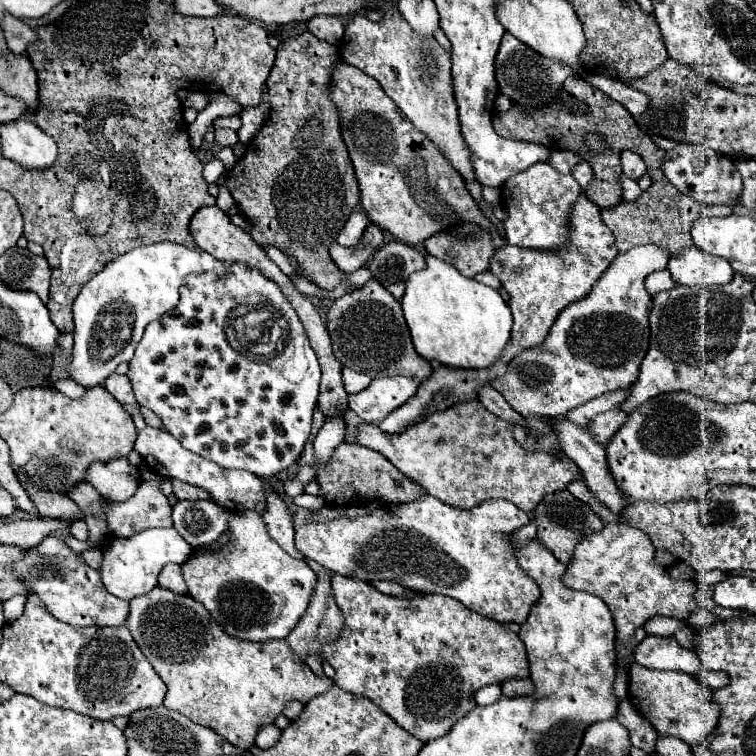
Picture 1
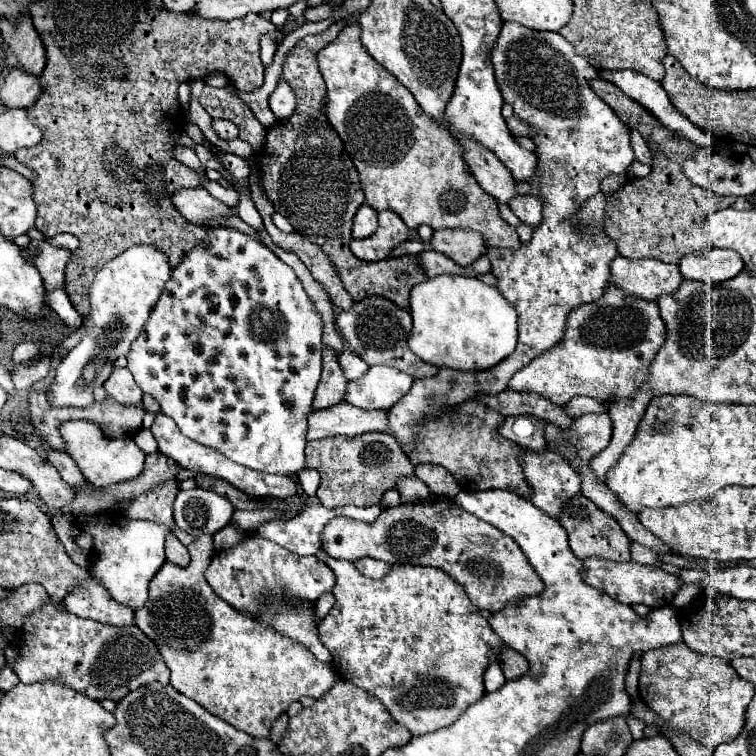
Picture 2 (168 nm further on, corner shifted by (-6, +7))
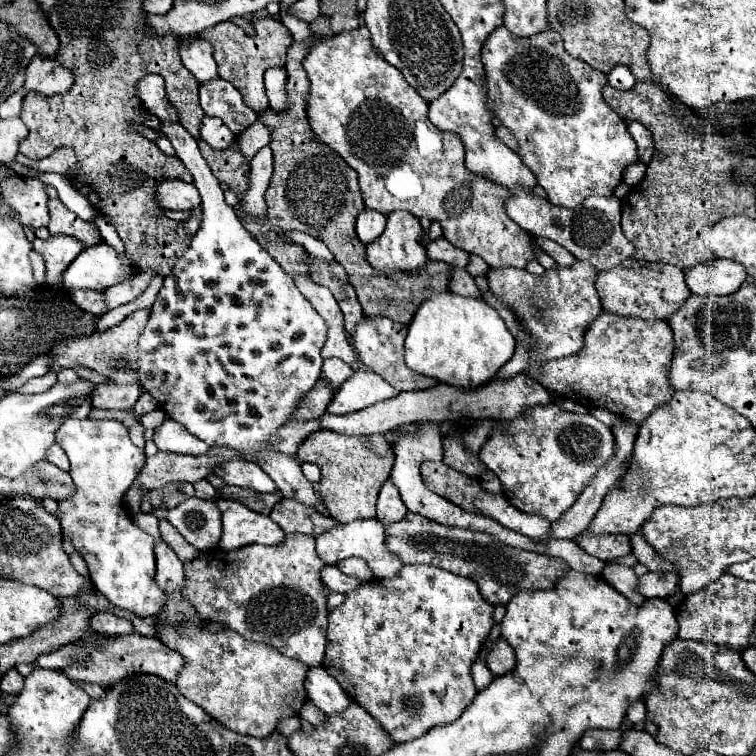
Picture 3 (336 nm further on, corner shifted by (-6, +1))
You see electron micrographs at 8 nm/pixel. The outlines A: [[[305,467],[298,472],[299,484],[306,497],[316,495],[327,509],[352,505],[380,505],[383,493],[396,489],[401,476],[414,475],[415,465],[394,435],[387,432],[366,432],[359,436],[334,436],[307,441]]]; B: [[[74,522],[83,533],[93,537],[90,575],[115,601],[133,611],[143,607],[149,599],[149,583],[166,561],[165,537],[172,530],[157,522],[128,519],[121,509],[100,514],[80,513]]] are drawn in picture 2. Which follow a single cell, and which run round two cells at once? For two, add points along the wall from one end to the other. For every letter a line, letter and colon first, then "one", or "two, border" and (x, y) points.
A: two, border (306, 467), (313, 467), (318, 472), (319, 482), (316, 494)
B: one

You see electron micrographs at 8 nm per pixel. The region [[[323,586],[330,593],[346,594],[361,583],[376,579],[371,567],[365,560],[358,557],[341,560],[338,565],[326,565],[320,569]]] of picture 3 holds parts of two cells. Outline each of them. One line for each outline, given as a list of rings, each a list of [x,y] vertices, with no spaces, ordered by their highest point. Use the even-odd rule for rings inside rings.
[[[358,557],[346,558],[338,564],[339,571],[347,576],[357,578],[361,583],[370,582],[376,579],[375,574],[371,571],[371,567],[365,560]]]
[[[326,565],[323,567],[323,569],[320,569],[320,577],[323,586],[330,593],[341,593],[345,595],[361,584],[361,581],[357,580],[357,578],[347,576],[347,574],[340,572],[338,565]]]

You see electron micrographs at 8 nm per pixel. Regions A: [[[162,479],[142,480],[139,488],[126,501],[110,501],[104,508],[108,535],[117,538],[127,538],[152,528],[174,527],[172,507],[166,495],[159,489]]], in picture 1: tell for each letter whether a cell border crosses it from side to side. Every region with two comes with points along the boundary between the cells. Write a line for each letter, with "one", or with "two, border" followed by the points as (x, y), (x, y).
A: one

